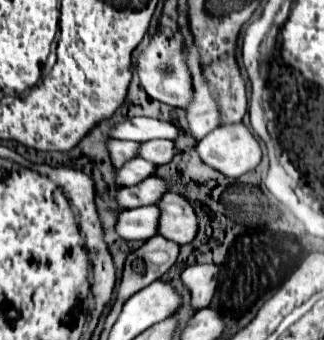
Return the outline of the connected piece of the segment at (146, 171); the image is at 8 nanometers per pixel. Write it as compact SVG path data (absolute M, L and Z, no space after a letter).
M136 157L136 159L128 161L128 165L124 165L122 169L116 171L116 183L118 185L138 185L146 177L152 177L156 173L156 169L158 169L156 163Z

